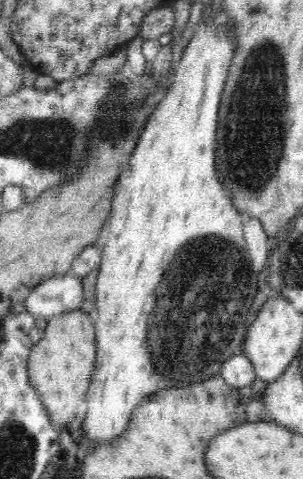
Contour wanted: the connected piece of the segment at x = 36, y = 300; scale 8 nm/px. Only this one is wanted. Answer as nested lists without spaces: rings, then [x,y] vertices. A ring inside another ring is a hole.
[[[71,272],[45,279],[32,288],[25,300],[25,311],[35,319],[47,319],[79,309],[85,291],[79,276]]]

